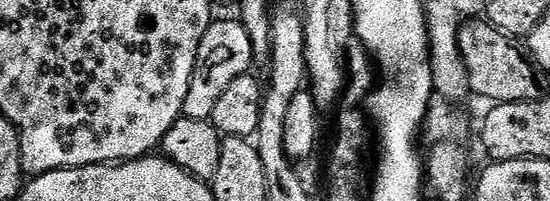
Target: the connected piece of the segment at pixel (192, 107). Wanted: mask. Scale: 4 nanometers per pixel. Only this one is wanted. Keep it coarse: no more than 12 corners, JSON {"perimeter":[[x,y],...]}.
{"perimeter":[[212,20],[197,47],[183,116],[210,121],[248,76],[242,21]]}

